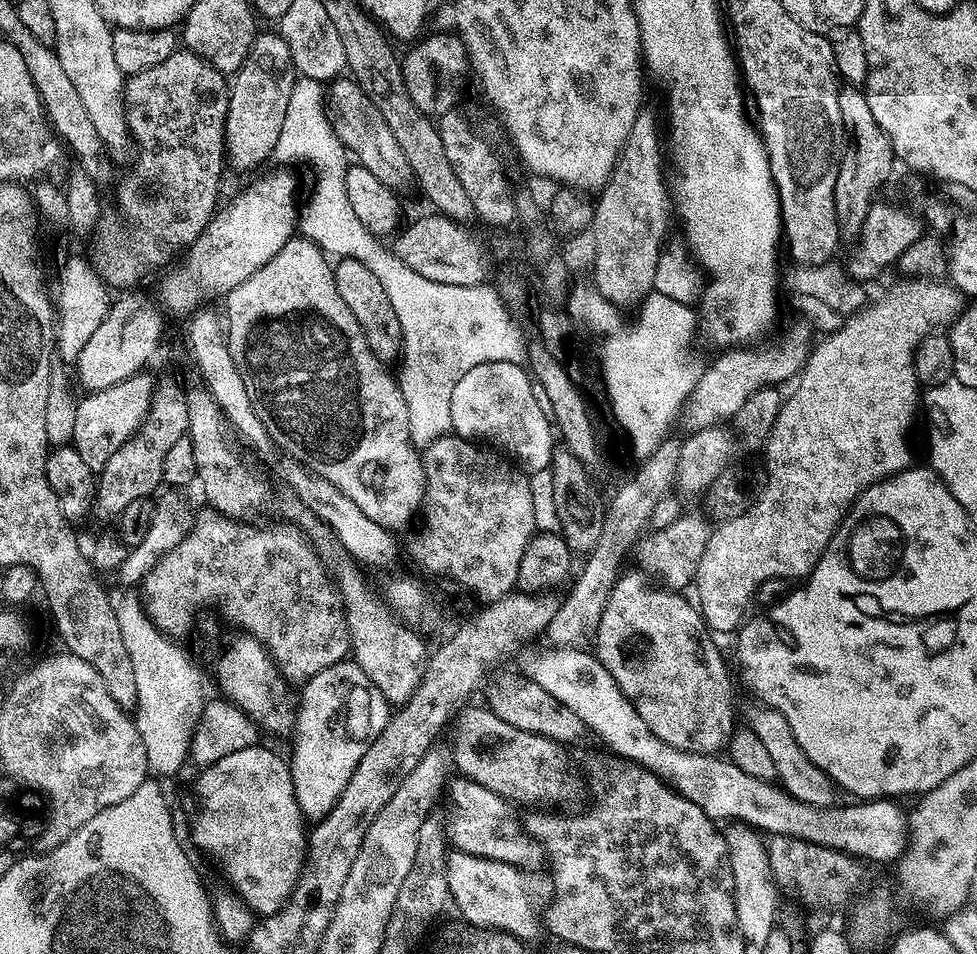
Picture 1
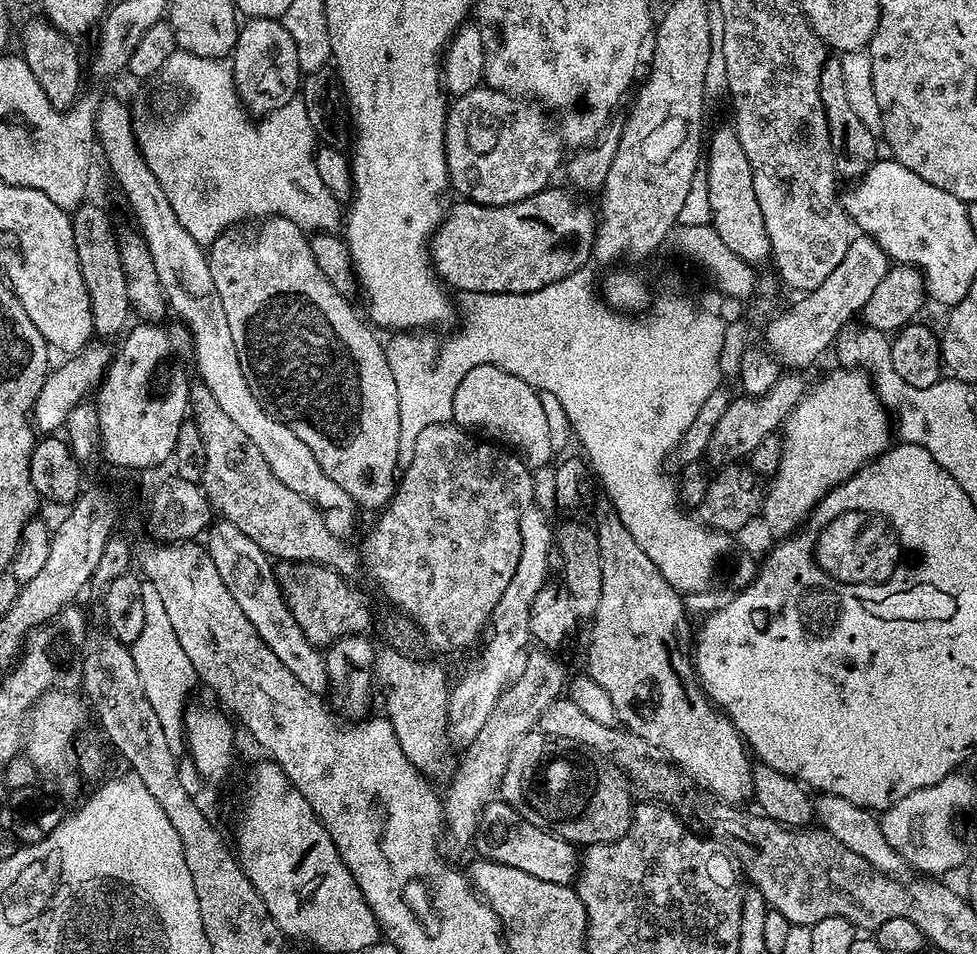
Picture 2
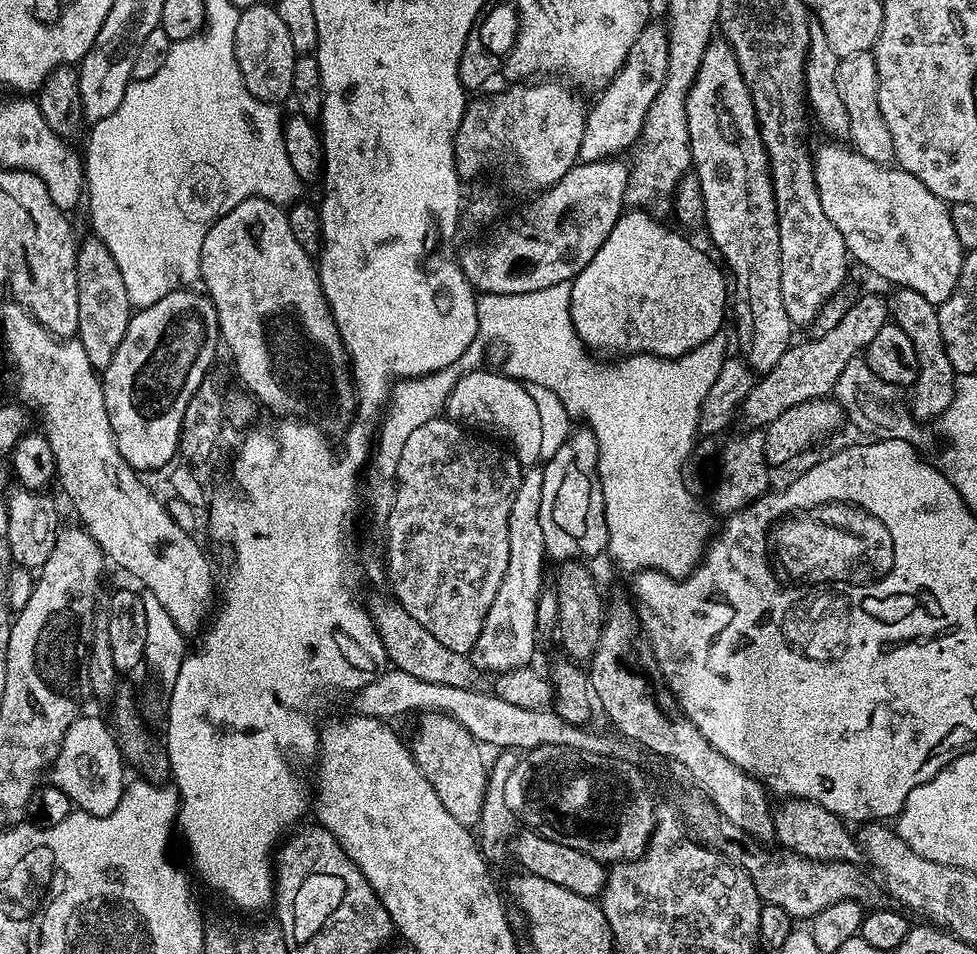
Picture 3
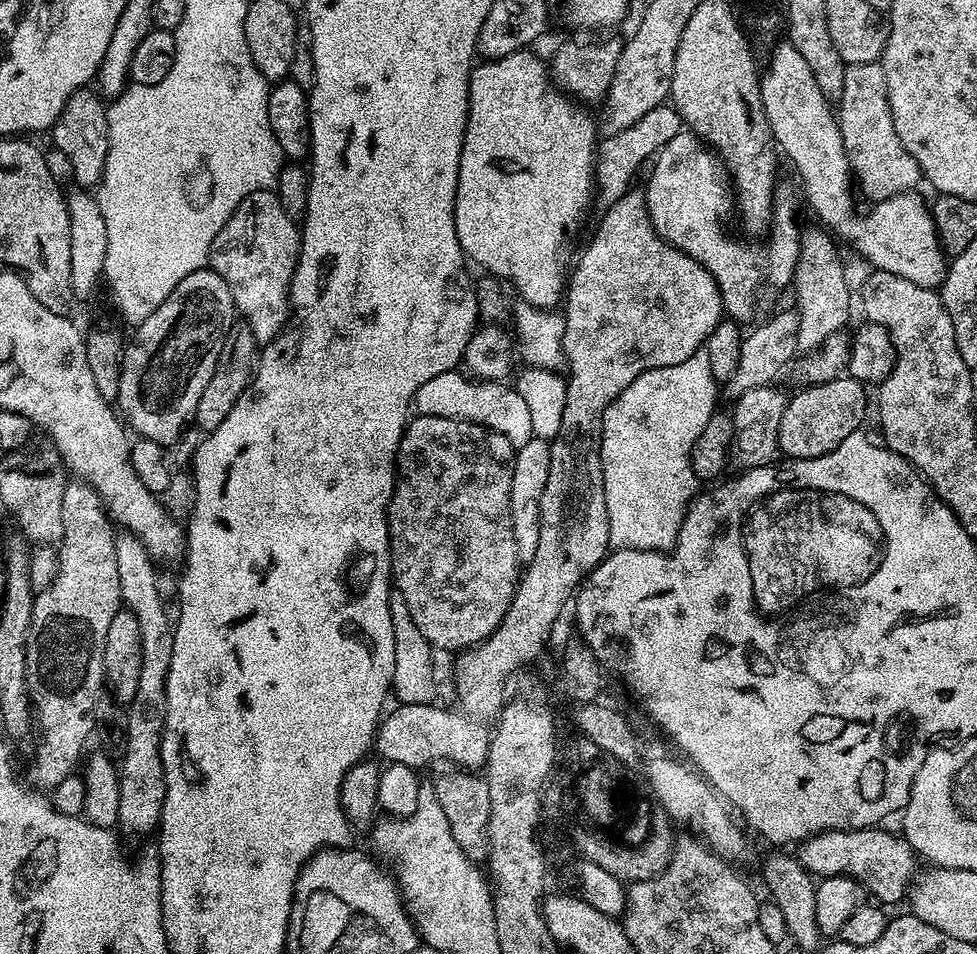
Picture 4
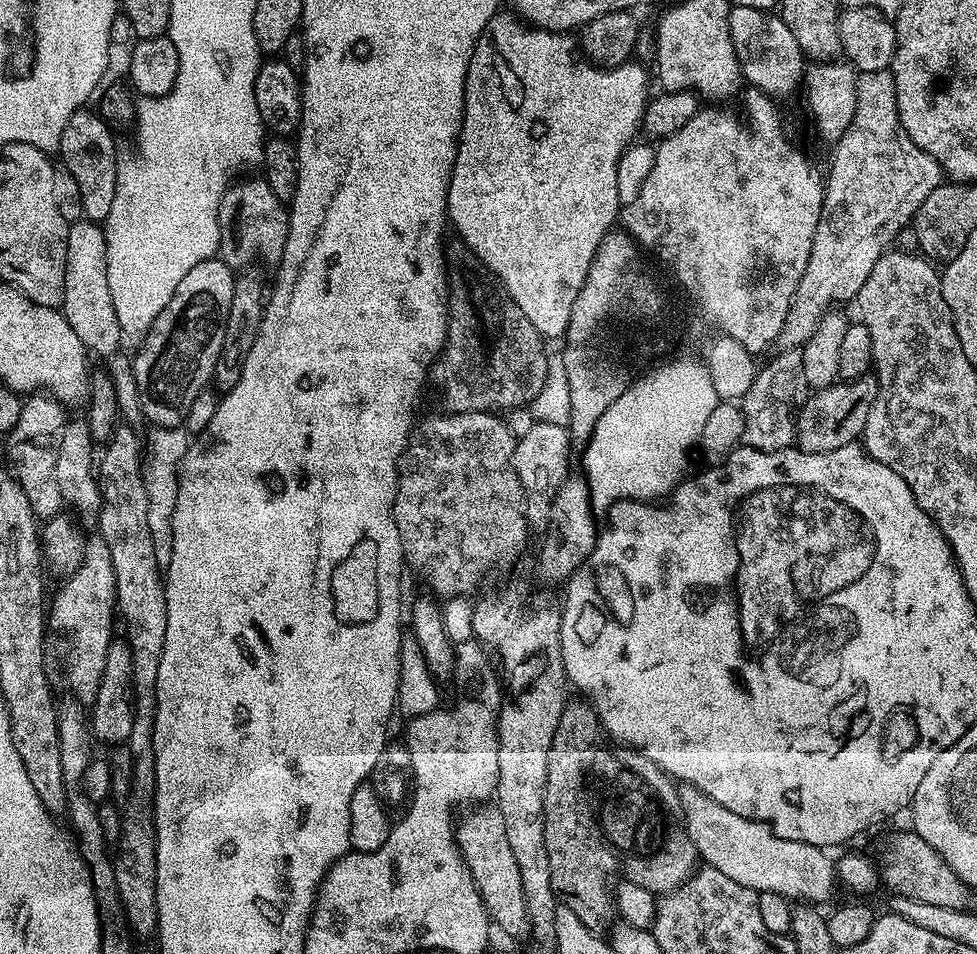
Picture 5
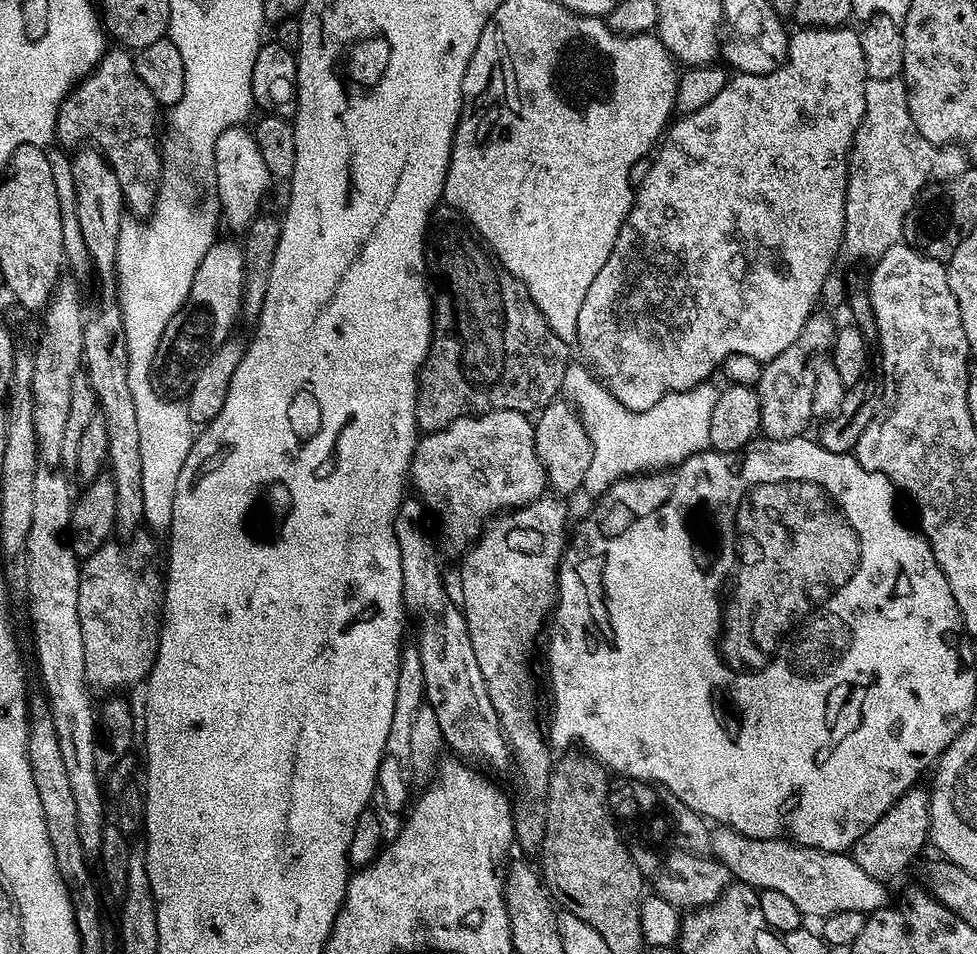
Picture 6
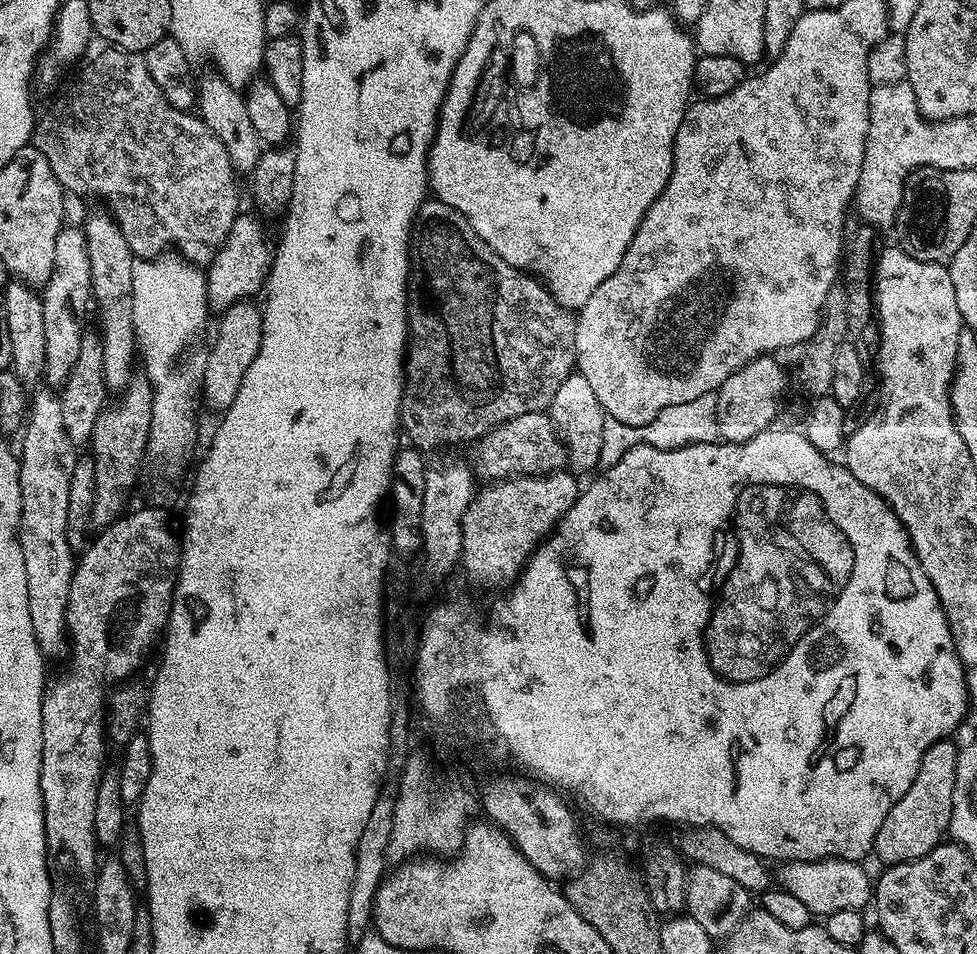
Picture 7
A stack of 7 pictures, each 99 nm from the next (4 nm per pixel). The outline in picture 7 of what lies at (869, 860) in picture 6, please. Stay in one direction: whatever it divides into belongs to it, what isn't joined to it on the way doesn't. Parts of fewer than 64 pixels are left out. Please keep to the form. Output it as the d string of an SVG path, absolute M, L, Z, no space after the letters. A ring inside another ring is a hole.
M945 738L934 742L922 754L922 766L918 766L918 774L914 782L910 782L910 790L894 802L890 814L886 814L886 822L876 835L874 856L881 860L881 865L891 866L910 862L930 854L949 835L950 810L954 802L954 782L960 748L952 745L951 739Z

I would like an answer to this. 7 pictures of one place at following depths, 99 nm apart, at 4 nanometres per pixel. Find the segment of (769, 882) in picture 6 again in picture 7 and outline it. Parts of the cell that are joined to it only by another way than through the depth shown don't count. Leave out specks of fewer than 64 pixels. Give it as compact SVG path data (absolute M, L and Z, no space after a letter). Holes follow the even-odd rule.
M794 860L783 865L780 872L779 883L785 892L794 894L808 909L812 911L813 917L826 918L838 910L854 910L859 912L867 909L874 900L874 884L866 873L860 869L861 865L854 860Z

